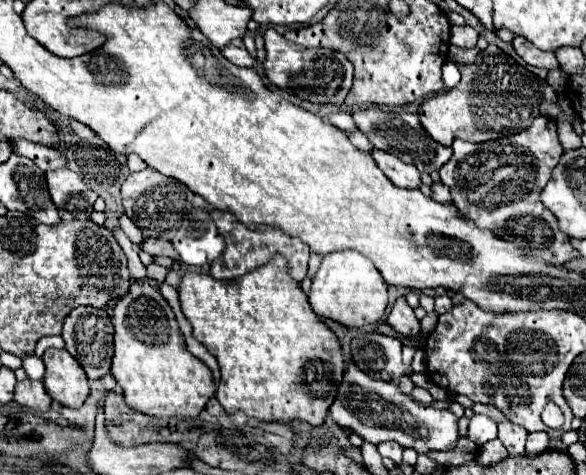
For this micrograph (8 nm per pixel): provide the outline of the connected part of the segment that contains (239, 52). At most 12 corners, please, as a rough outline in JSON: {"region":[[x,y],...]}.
{"region":[[234,39],[222,55],[238,67],[254,67],[242,39]]}

